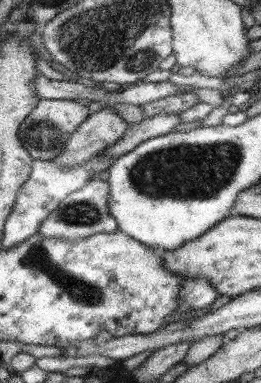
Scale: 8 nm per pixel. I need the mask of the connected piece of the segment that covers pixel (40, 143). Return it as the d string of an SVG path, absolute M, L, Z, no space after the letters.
M39 100L32 113L21 123L20 138L33 160L50 161L65 150L70 136L90 115L87 103L74 100Z

